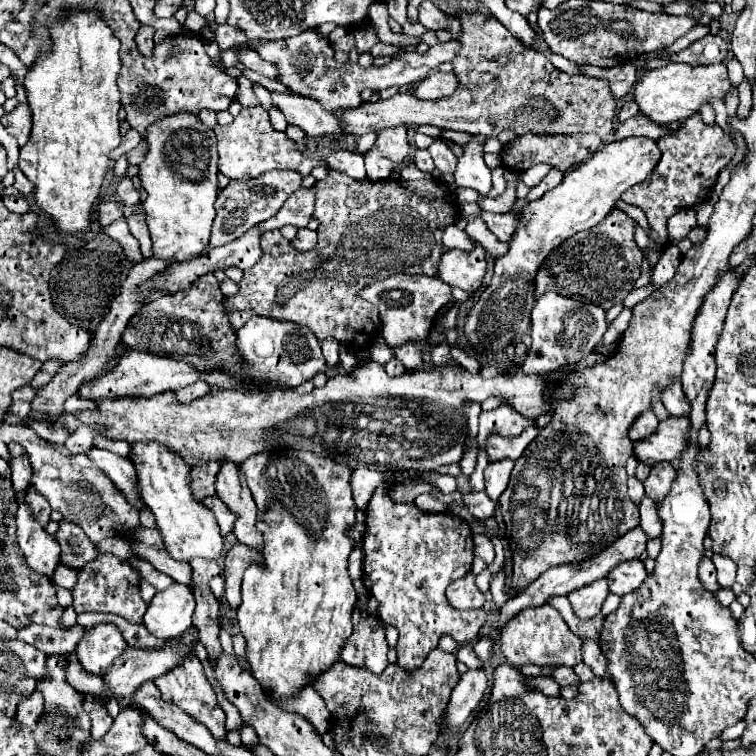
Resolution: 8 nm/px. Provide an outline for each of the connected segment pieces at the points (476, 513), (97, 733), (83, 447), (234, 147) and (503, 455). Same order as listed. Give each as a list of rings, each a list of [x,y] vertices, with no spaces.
[[[469,491],[469,493],[463,493],[461,499],[463,499],[463,505],[469,509],[469,513],[471,513],[473,517],[477,517],[477,519],[493,517],[495,507],[497,507],[497,503],[491,501],[491,499],[487,497],[487,493],[471,493],[471,491]]]
[[[83,701],[83,709],[91,717],[91,739],[101,739],[113,725],[113,717],[97,701]]]
[[[81,425],[81,427],[77,427],[67,439],[65,439],[65,447],[67,449],[71,449],[73,453],[87,453],[91,447],[93,447],[93,437],[97,435],[97,431],[95,429],[87,429],[85,425]]]
[[[263,107],[241,109],[231,125],[215,125],[213,131],[217,137],[219,173],[223,173],[227,179],[251,179],[271,169],[291,169],[301,177],[307,177],[311,169],[319,165],[319,161],[309,159],[305,153],[301,153],[285,133],[279,133],[271,127],[267,109]]]
[[[527,427],[517,437],[501,437],[497,433],[489,435],[487,441],[485,441],[485,447],[483,447],[487,457],[489,457],[489,463],[499,461],[499,459],[515,461],[523,453],[523,449],[539,435],[539,431],[541,431],[539,427]]]

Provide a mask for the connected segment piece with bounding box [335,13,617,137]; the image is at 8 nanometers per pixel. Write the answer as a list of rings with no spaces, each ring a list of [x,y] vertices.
[[[461,13],[461,19],[457,41],[463,49],[459,49],[459,57],[451,61],[459,89],[455,89],[451,97],[423,101],[411,97],[411,93],[397,93],[385,101],[363,103],[349,111],[335,111],[335,117],[339,117],[339,123],[343,125],[343,133],[361,137],[369,131],[393,125],[425,123],[487,137],[497,137],[505,129],[513,129],[517,135],[597,133],[599,137],[607,137],[613,131],[617,99],[613,97],[607,79],[567,75],[559,71],[545,55],[527,49],[517,37],[511,37],[499,21],[481,13]]]

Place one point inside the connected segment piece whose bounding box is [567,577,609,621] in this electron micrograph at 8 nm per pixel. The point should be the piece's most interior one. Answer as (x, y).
(587, 601)

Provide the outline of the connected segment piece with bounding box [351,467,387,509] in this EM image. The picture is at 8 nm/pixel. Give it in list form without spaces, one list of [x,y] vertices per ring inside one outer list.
[[[359,467],[353,471],[351,487],[353,487],[353,499],[355,499],[359,509],[367,509],[367,501],[369,501],[373,489],[379,483],[383,483],[385,479],[387,479],[385,473],[379,473],[379,471],[373,471],[367,467]]]

